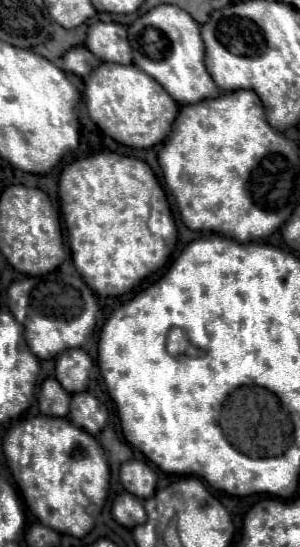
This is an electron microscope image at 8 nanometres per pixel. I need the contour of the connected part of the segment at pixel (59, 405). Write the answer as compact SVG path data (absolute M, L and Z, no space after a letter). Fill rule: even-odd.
M45 379L39 393L39 409L43 415L67 417L71 395L59 387L57 379Z

